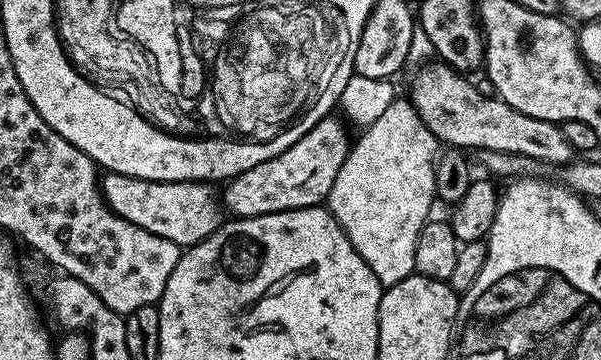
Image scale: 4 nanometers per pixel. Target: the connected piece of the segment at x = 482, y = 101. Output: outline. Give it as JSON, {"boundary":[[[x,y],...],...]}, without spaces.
{"boundary":[[[442,61],[425,63],[411,83],[409,98],[415,112],[435,134],[440,144],[451,149],[476,147],[480,153],[500,151],[533,157],[540,165],[547,163],[552,169],[576,162],[577,153],[569,141],[565,141],[562,126],[537,117],[529,117],[513,109],[504,99],[482,95],[467,77]]]}

